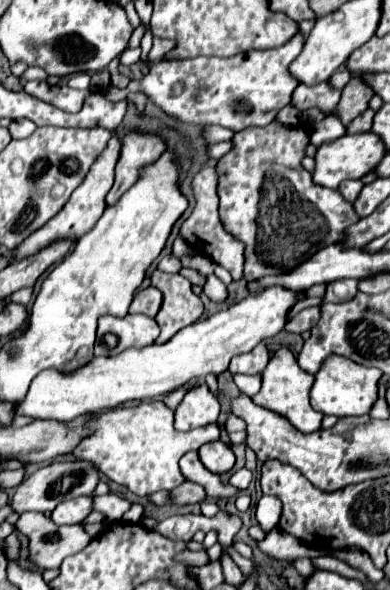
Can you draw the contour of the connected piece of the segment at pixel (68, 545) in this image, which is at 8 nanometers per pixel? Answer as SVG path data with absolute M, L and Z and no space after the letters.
M36 511L22 513L16 529L30 539L30 559L40 569L58 569L68 555L80 553L92 541L82 523L58 527L50 517Z

